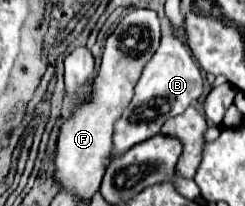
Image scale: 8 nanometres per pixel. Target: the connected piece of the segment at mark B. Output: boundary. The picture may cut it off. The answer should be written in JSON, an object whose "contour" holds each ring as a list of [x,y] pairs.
{"contour":[[[173,32],[165,34],[161,38],[161,46],[143,68],[143,76],[135,86],[135,96],[131,104],[125,108],[123,116],[115,124],[115,134],[113,134],[115,154],[121,154],[127,148],[135,146],[137,142],[155,136],[167,118],[183,114],[185,108],[191,106],[191,102],[199,100],[203,88],[205,88],[205,74],[197,66],[187,42],[177,38]]]}

